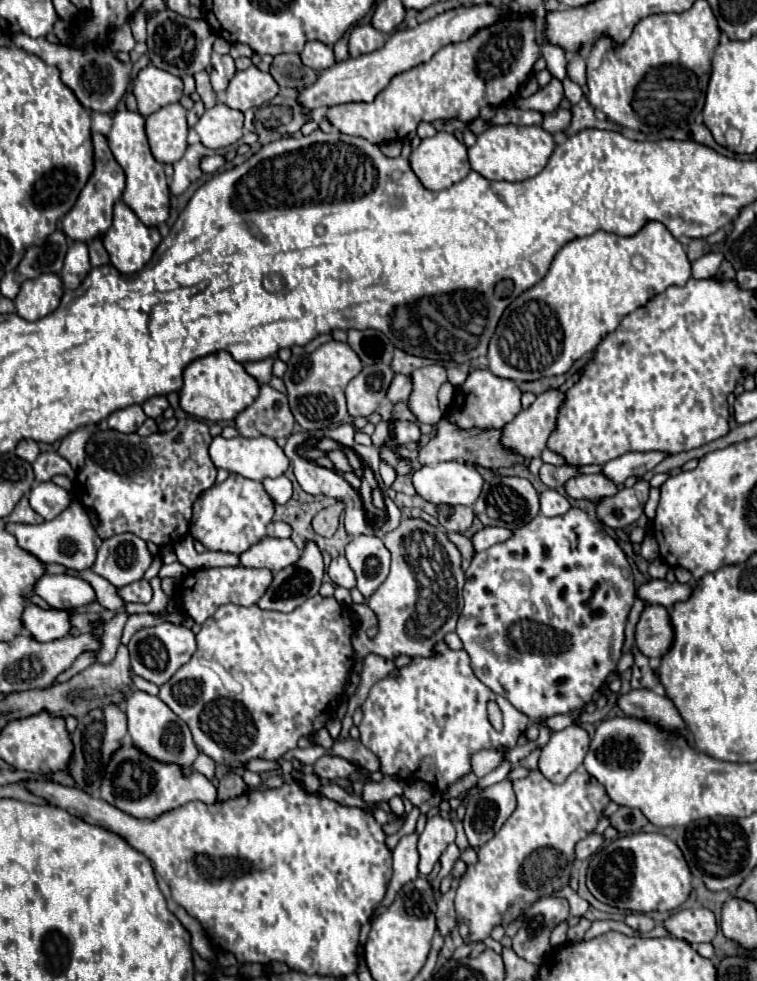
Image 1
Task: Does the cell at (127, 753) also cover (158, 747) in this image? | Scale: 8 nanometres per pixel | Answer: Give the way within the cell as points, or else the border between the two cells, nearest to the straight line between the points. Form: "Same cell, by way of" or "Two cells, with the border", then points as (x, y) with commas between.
Two cells, with the border (128, 738), (141, 751), (153, 756), (153, 759), (162, 760), (165, 763), (181, 764), (184, 767), (184, 772), (192, 770)

